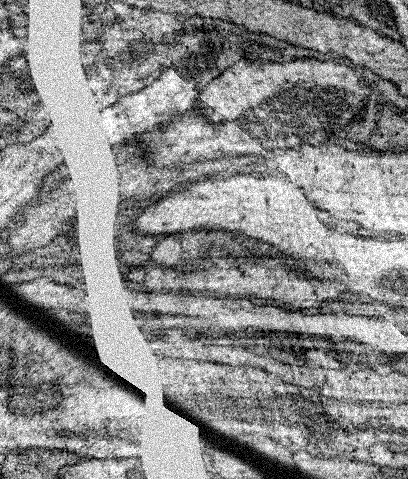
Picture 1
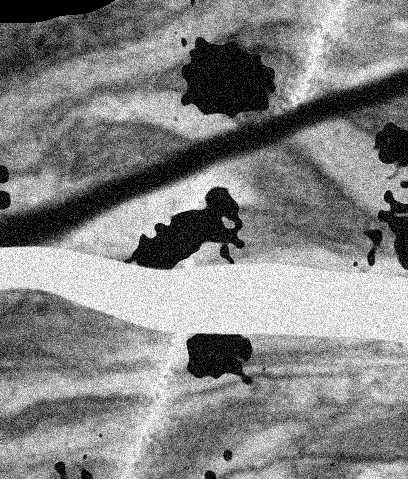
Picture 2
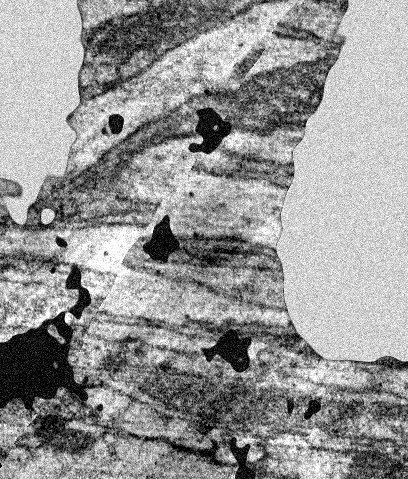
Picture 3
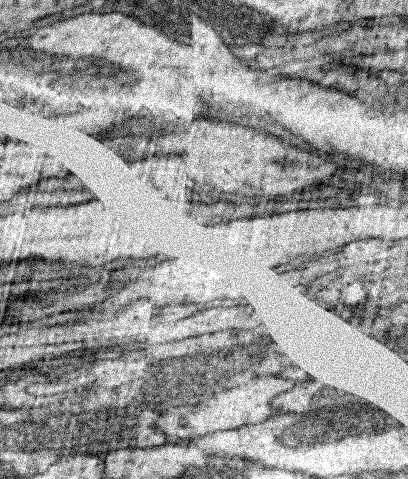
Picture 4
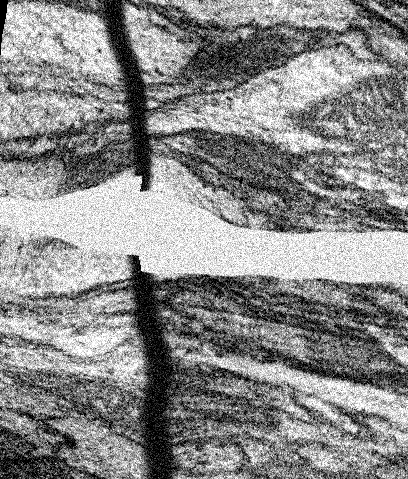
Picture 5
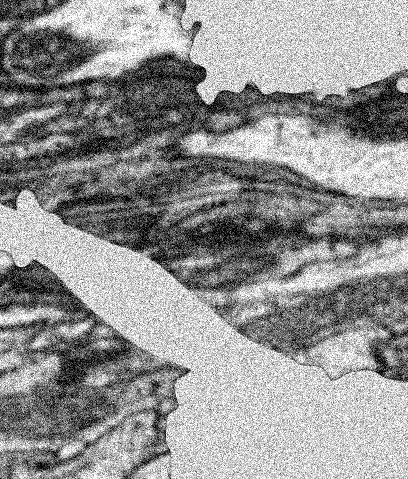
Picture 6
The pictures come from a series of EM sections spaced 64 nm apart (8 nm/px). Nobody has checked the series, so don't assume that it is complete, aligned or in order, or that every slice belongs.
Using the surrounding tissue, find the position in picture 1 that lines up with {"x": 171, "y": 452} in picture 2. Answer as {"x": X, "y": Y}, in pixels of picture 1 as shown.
{"x": 227, "y": 412}

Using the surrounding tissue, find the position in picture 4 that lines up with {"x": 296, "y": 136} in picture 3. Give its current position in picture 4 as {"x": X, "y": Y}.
{"x": 86, "y": 123}

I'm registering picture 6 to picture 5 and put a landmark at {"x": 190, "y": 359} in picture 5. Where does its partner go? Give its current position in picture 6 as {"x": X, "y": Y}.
{"x": 205, "y": 241}

